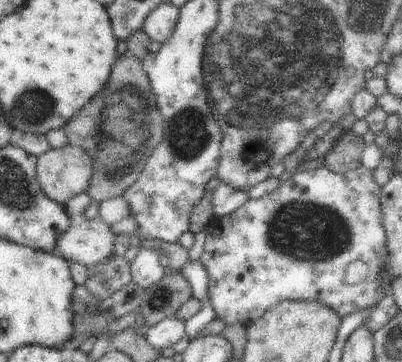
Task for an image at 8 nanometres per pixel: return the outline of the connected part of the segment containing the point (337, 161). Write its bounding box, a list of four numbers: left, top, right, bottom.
[325,131,365,174]

